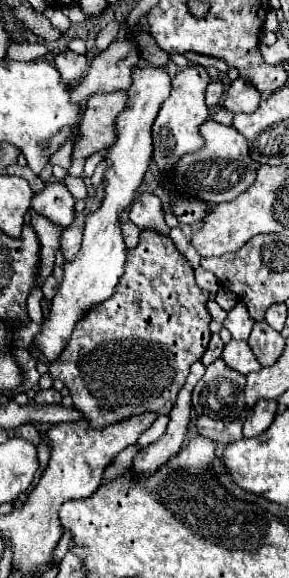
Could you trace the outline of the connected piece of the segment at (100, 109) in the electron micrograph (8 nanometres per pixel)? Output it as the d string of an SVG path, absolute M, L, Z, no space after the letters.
M126 91L96 93L88 99L80 123L80 137L72 153L72 167L68 169L70 175L82 177L86 157L110 147L112 141L116 141L116 117L124 111L126 99Z

